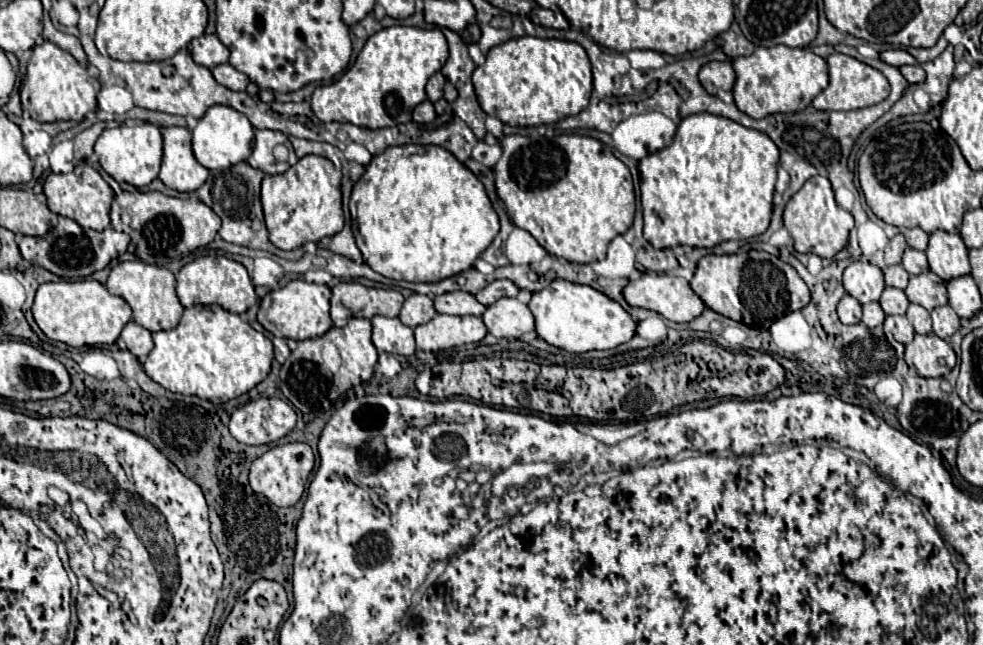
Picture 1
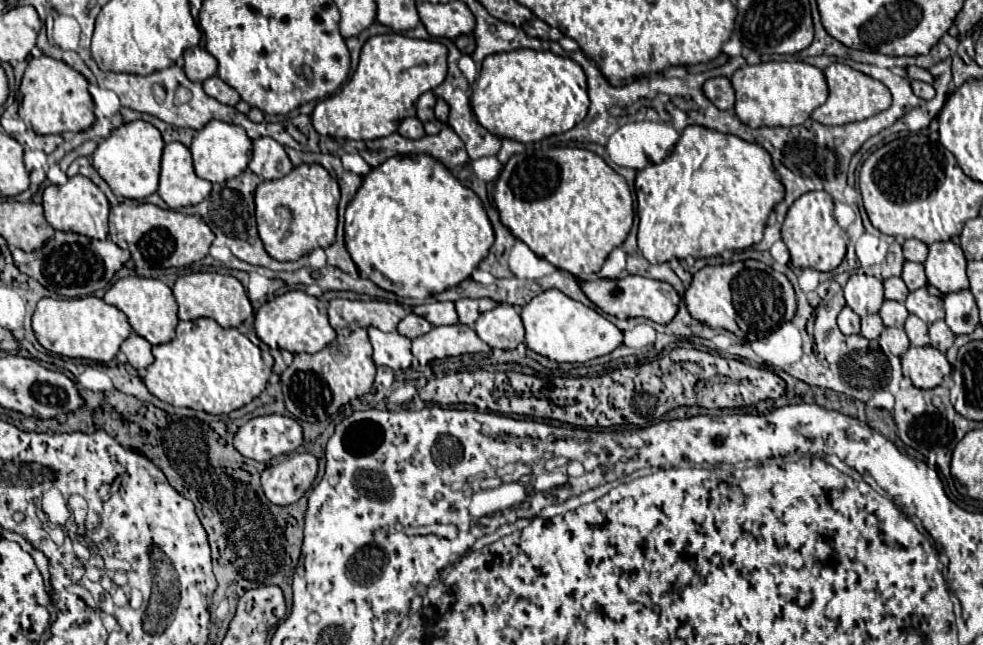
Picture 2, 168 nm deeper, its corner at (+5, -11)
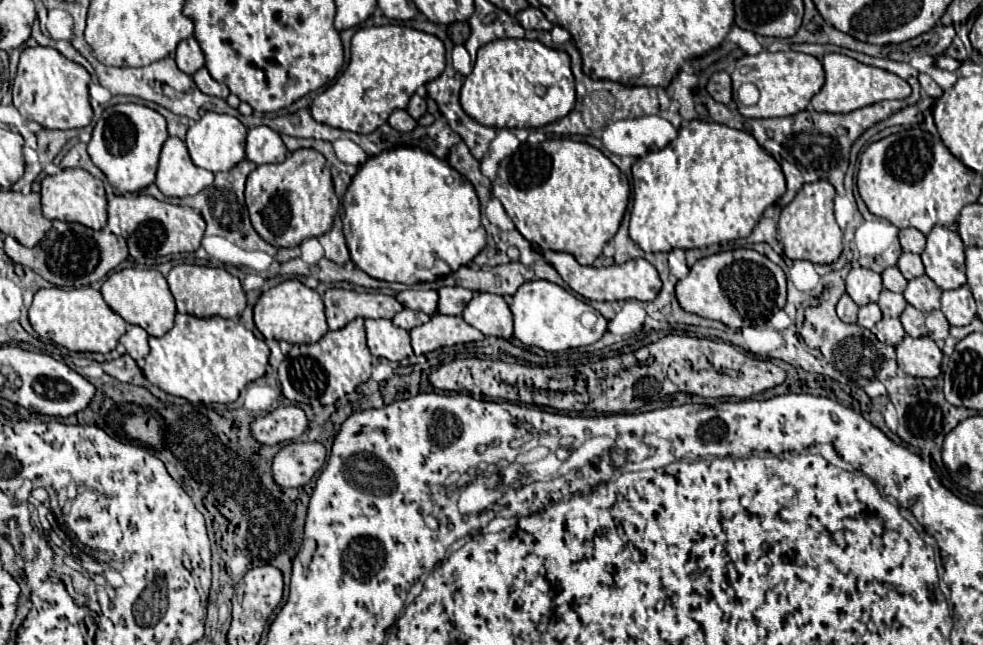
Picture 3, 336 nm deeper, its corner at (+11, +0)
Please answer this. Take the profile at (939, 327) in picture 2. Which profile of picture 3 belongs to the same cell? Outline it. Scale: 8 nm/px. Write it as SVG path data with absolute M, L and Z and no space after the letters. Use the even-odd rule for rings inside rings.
M931 311L927 313L927 329L929 329L929 337L937 343L943 343L949 335L949 321L945 319L945 315L941 311Z

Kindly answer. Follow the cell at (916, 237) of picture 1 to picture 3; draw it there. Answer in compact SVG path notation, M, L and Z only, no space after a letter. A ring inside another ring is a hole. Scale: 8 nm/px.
M915 227L901 229L899 241L901 241L903 251L909 251L909 253L923 253L923 249L925 249L925 235Z

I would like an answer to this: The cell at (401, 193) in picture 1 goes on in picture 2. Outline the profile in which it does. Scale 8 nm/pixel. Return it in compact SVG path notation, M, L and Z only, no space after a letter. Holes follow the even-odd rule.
M427 154L393 156L373 168L345 210L345 246L363 276L397 296L435 296L469 278L493 244L493 228L477 194Z

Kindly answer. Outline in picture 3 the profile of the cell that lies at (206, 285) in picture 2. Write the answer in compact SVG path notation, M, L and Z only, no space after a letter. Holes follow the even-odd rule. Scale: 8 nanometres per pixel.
M175 265L167 275L169 289L175 297L177 311L189 313L193 317L223 317L237 319L247 306L247 299L237 277L229 275L223 267L203 267L203 265Z

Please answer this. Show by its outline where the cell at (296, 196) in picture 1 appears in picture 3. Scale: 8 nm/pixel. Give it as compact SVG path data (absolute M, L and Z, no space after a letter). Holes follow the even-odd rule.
M297 149L289 153L283 163L259 165L257 169L253 169L245 185L245 203L255 231L275 247L295 247L309 237L321 237L331 229L339 209L339 199L334 191L327 161L315 149Z

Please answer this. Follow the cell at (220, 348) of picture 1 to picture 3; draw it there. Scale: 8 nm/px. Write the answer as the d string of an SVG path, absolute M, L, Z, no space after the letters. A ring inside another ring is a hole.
M179 313L171 331L163 337L149 337L149 347L145 377L169 395L205 405L233 403L247 383L265 375L269 359L269 347L263 339L257 339L239 321L223 317L197 319Z

